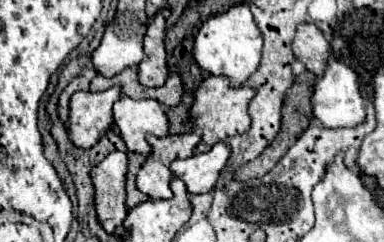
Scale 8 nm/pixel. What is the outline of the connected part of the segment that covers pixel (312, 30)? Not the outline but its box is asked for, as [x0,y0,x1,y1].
[294,23,330,77]

